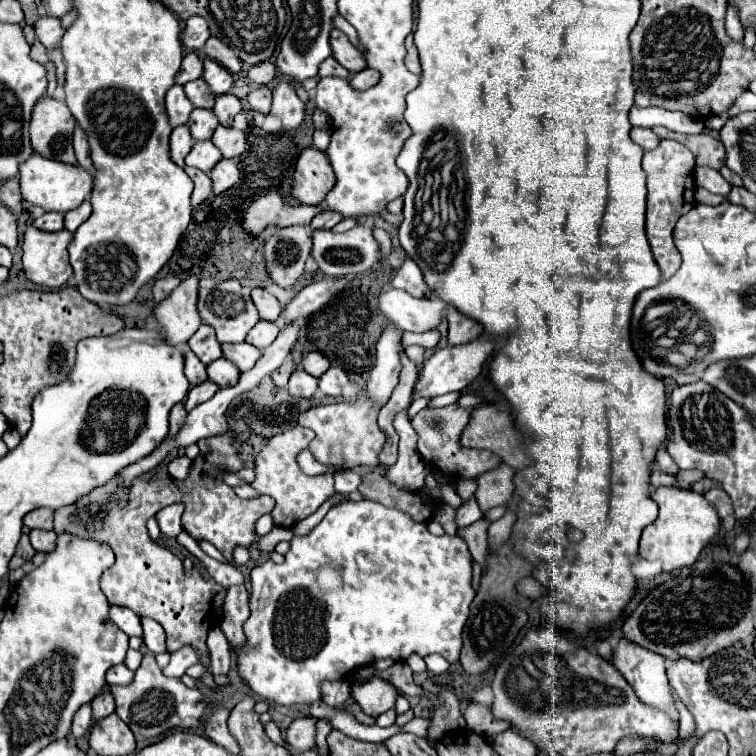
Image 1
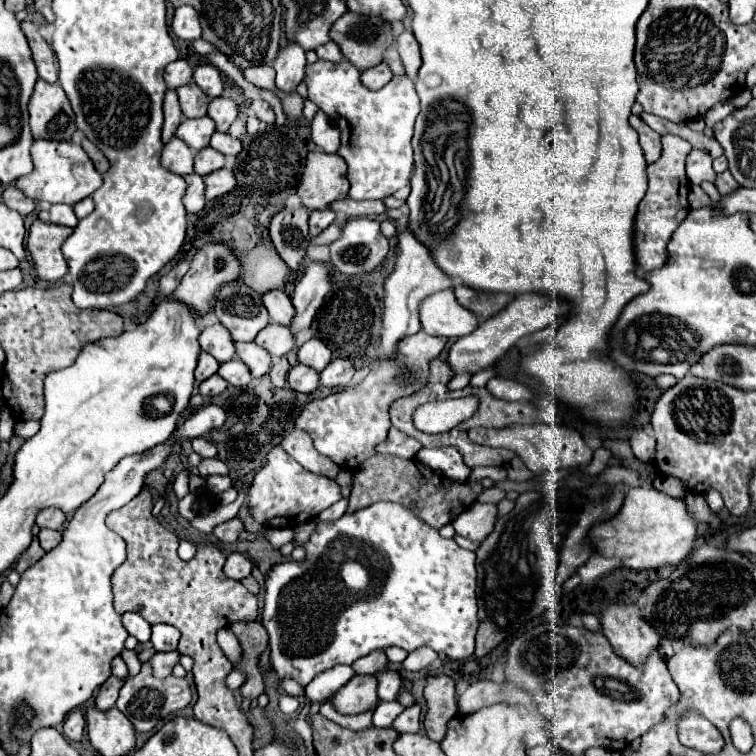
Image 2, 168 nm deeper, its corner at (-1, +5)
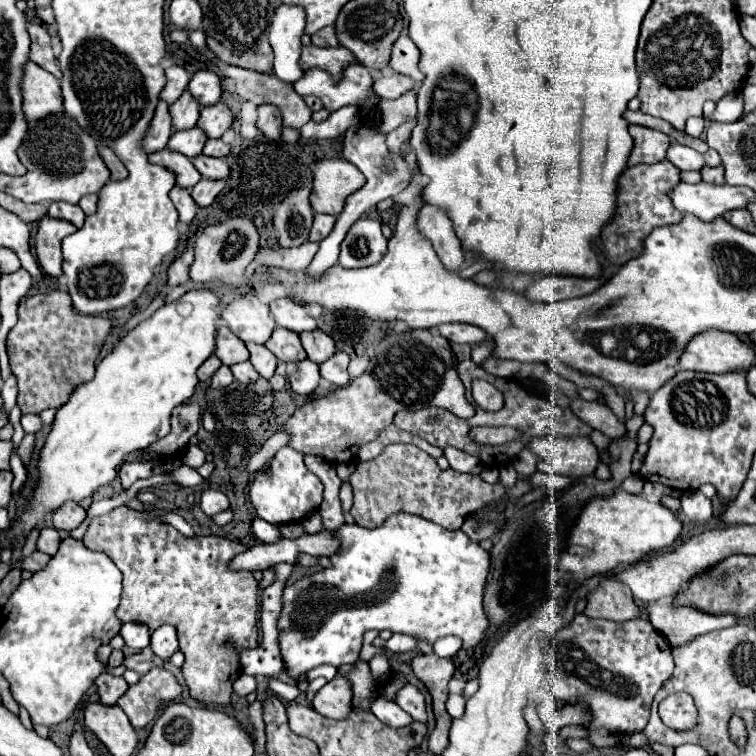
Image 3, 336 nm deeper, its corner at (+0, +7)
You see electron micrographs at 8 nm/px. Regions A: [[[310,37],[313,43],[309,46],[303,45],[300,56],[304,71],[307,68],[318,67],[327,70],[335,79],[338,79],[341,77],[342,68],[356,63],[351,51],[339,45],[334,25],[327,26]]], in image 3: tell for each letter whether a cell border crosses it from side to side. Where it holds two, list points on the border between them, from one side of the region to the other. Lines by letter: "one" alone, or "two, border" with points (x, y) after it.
A: two, border (312, 44), (320, 47), (339, 46)

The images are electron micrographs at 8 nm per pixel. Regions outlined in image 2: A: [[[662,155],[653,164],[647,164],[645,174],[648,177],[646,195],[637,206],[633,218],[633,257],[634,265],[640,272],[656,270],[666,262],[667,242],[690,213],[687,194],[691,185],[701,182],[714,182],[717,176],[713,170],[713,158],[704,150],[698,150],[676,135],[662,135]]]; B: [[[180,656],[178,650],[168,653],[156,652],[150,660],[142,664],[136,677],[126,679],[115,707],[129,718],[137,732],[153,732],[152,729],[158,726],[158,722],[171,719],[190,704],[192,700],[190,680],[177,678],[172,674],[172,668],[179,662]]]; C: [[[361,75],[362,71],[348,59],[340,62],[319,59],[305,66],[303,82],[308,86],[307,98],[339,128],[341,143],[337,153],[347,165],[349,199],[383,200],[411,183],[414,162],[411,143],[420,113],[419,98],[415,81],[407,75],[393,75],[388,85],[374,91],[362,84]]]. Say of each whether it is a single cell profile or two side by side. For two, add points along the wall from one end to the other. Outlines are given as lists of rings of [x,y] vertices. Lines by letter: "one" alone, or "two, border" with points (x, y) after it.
A: two, border (693, 148), (687, 153), (684, 163), (685, 175), (691, 184)
B: two, border (147, 661), (154, 676), (161, 678), (169, 673), (171, 674)
C: one

